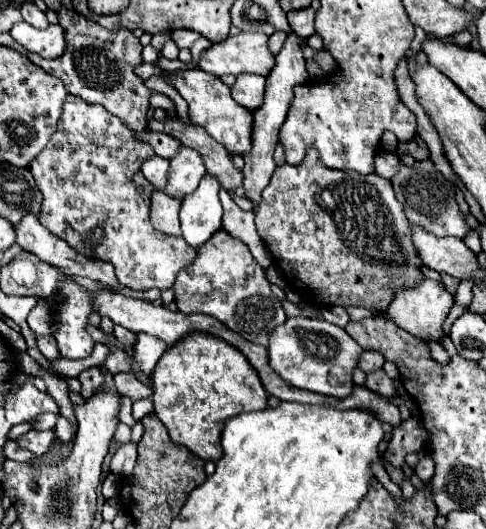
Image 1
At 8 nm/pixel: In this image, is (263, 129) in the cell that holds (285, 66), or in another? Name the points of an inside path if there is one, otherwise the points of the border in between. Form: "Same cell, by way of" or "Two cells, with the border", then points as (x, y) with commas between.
Same cell, by way of (266, 125)

